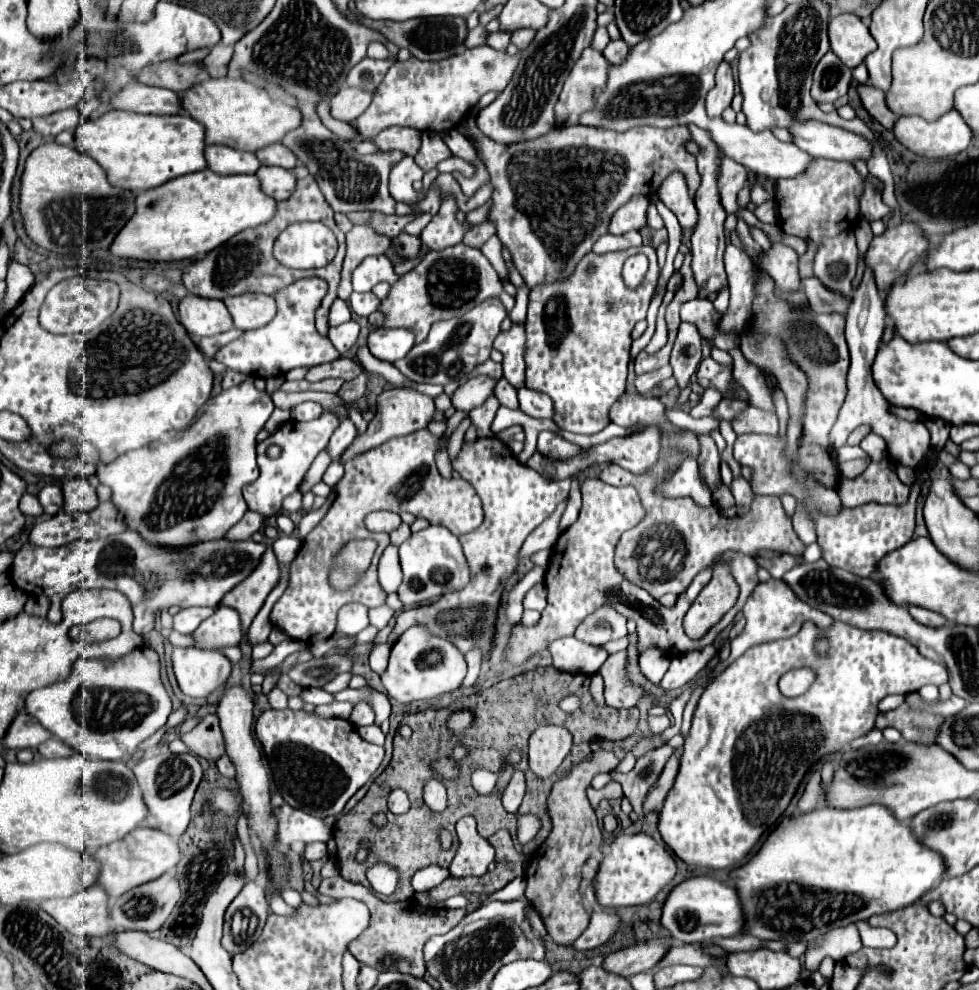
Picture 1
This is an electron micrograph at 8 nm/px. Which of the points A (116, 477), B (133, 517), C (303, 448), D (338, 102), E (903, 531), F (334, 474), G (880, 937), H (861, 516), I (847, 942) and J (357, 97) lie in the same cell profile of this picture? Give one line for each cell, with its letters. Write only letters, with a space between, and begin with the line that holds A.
A B
C
D J
E H
F
G
I

